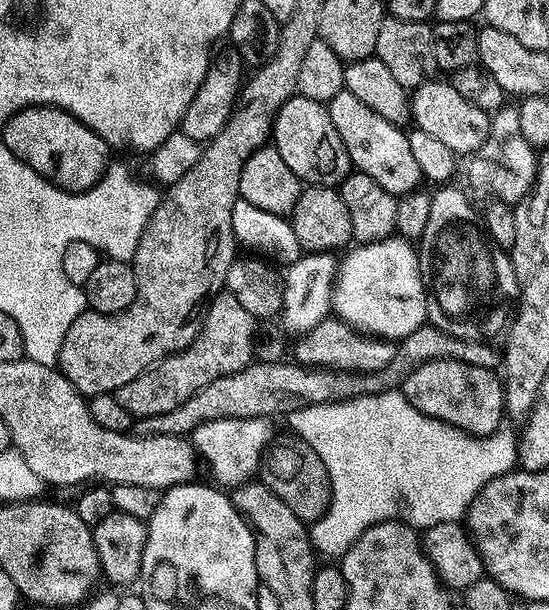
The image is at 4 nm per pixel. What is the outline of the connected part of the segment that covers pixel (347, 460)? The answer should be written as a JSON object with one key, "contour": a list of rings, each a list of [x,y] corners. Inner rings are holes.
{"contour":[[[400,391],[368,395],[349,401],[331,401],[325,405],[306,407],[291,413],[290,421],[292,421],[291,432],[302,438],[306,443],[310,443],[310,447],[314,447],[314,451],[318,451],[318,459],[322,459],[330,479],[332,502],[329,503],[327,511],[317,521],[311,522],[310,525],[313,550],[324,559],[342,559],[346,555],[346,551],[350,551],[350,547],[365,531],[370,527],[382,524],[383,521],[402,521],[405,525],[410,525],[417,531],[429,529],[438,523],[460,521],[467,514],[468,508],[472,506],[472,501],[488,483],[499,477],[505,477],[507,473],[513,472],[518,465],[518,437],[516,433],[512,434],[507,427],[497,429],[489,437],[472,437],[469,433],[463,433],[458,427],[447,425],[422,411],[418,411],[418,407],[411,405],[404,398],[403,392]]]}

